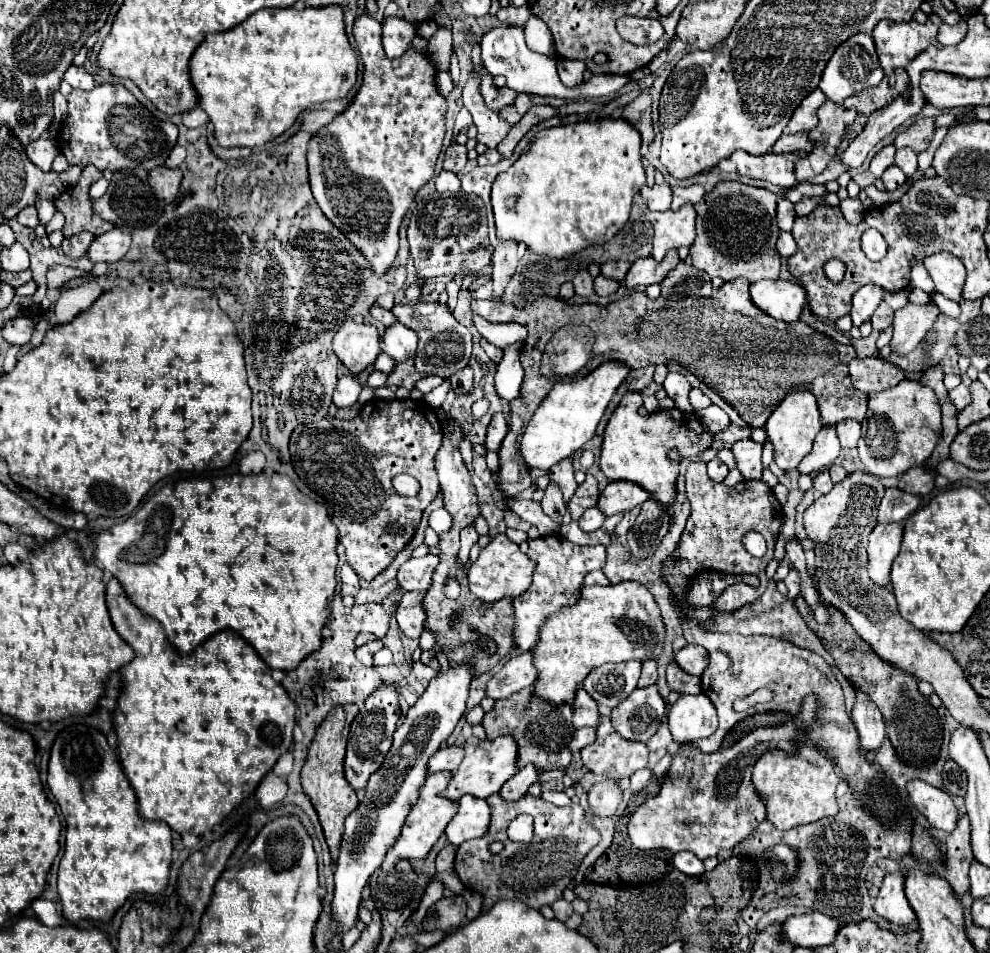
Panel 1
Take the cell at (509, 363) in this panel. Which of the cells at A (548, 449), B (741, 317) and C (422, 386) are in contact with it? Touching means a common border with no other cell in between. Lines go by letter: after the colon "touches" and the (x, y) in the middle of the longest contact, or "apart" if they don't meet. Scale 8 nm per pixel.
A: apart
B: touches (523, 374)
C: apart

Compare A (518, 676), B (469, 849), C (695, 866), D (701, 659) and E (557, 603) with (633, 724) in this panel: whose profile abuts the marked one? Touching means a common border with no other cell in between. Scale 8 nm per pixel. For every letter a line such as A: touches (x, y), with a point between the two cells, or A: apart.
A: apart
B: apart
C: apart
D: apart
E: apart

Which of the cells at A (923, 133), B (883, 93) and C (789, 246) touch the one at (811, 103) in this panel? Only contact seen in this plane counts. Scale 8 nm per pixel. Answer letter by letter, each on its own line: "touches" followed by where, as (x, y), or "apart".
A: apart
B: apart
C: apart

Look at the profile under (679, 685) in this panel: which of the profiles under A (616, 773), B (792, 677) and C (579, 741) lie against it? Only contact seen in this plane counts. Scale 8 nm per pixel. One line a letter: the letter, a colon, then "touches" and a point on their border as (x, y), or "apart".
A: apart
B: touches (700, 684)
C: apart

